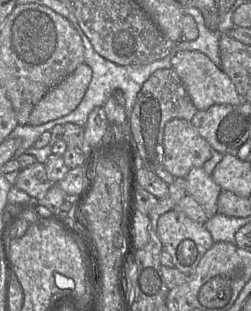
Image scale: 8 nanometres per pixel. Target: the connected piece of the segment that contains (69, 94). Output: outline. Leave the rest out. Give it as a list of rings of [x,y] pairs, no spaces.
[[[85,64],[50,89],[36,104],[28,124],[37,126],[71,113],[83,99],[92,78],[92,69]]]

